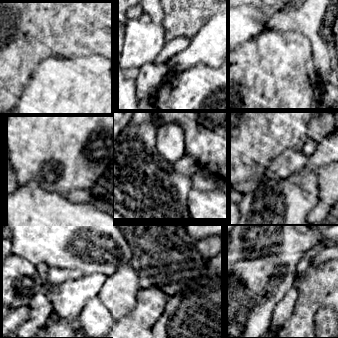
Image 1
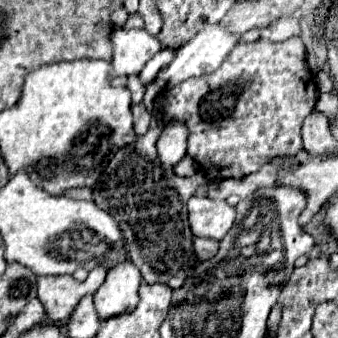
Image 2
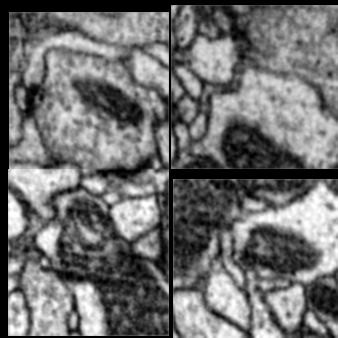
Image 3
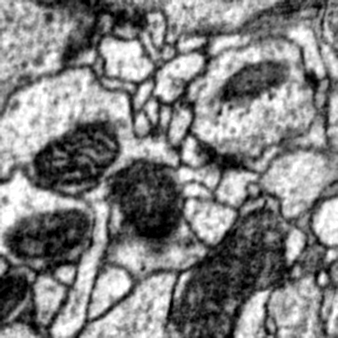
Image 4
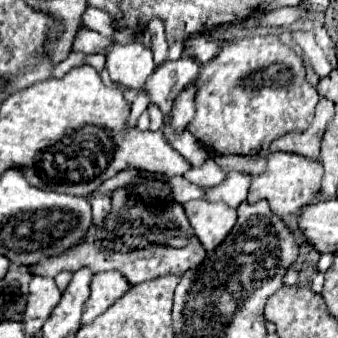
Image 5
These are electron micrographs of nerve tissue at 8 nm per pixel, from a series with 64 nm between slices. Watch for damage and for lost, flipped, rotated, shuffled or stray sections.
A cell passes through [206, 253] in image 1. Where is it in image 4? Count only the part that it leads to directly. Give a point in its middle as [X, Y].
[178, 251]

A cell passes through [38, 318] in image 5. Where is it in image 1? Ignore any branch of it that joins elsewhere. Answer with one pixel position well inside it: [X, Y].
[68, 299]

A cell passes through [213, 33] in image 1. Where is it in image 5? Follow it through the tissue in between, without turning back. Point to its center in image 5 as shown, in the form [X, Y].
[168, 81]

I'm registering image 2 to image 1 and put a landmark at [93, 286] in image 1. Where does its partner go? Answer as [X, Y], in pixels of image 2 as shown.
[91, 287]

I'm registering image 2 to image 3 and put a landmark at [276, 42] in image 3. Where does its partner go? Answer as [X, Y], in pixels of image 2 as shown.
[62, 38]

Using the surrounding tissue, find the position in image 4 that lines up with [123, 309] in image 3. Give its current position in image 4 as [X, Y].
[222, 312]

